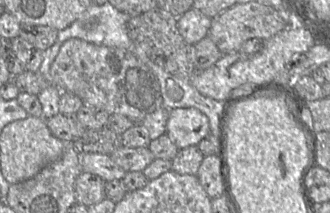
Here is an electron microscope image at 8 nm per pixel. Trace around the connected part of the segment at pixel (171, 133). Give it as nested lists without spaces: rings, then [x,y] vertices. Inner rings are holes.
[[[174,108],[169,112],[166,134],[183,149],[197,146],[210,133],[208,117],[196,108]]]

